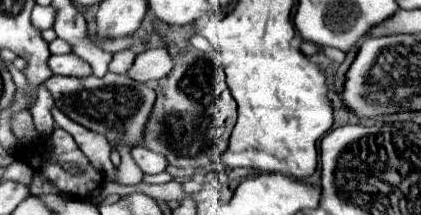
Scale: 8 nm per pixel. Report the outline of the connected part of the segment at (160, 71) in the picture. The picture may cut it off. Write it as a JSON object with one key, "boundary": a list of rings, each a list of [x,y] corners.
{"boundary":[[[147,48],[145,52],[137,54],[129,76],[135,78],[135,82],[149,82],[149,80],[159,80],[171,72],[173,58],[167,48]]]}

